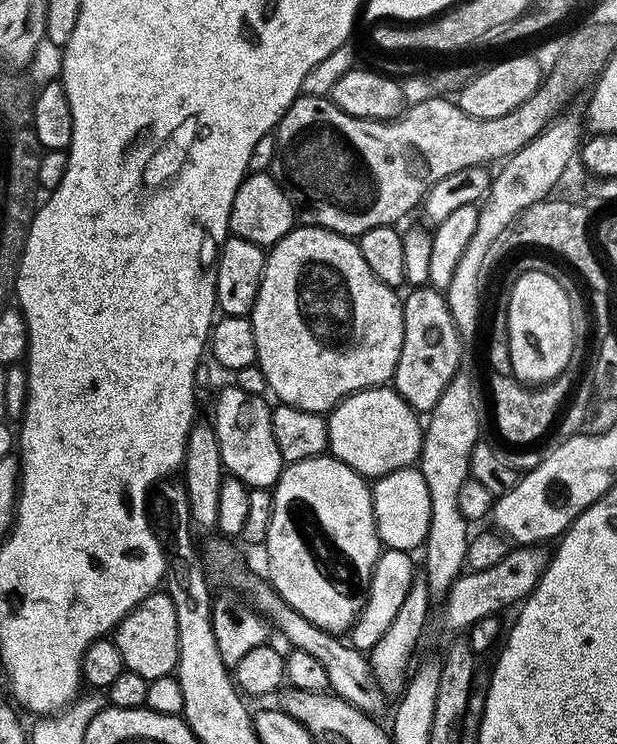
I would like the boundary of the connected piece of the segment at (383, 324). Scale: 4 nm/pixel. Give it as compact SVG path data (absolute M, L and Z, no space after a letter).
M297 226L278 241L271 245L264 261L264 277L258 290L258 298L252 307L251 322L254 326L254 340L256 342L256 359L262 374L266 374L268 392L276 395L279 403L289 404L302 410L327 414L353 392L361 392L363 388L378 388L387 385L398 366L398 358L402 354L402 338L404 337L404 305L397 289L392 288L386 282L382 282L366 266L366 258L362 258L362 250L355 239L343 236L337 232L331 232L325 228Z

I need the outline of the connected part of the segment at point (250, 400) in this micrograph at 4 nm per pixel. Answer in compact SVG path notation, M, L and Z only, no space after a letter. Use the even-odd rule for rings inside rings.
M235 386L222 389L216 400L214 427L224 471L231 479L247 484L249 489L275 489L286 467L274 438L272 408L266 401L264 396L246 394L246 390Z

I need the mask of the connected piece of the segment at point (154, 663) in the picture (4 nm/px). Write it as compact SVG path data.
M167 591L152 592L114 629L114 639L118 646L118 654L122 654L125 669L141 675L146 681L162 678L175 673L178 654L178 614L174 614L174 602Z

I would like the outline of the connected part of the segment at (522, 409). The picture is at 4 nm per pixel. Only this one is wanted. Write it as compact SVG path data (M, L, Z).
M571 371L563 372L539 386L529 386L513 375L493 375L491 377L492 420L496 423L501 438L508 444L518 444L514 446L532 446L535 445L532 444L535 440L542 439L551 428L553 431L566 401L577 387L578 381L572 375Z

